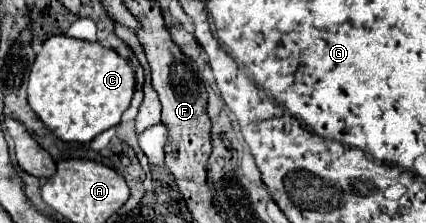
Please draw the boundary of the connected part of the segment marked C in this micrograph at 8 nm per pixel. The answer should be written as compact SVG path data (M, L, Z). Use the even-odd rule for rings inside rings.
M57 34L45 40L29 74L29 106L63 142L91 142L97 134L117 126L131 102L135 72L115 50L99 42L81 42Z

